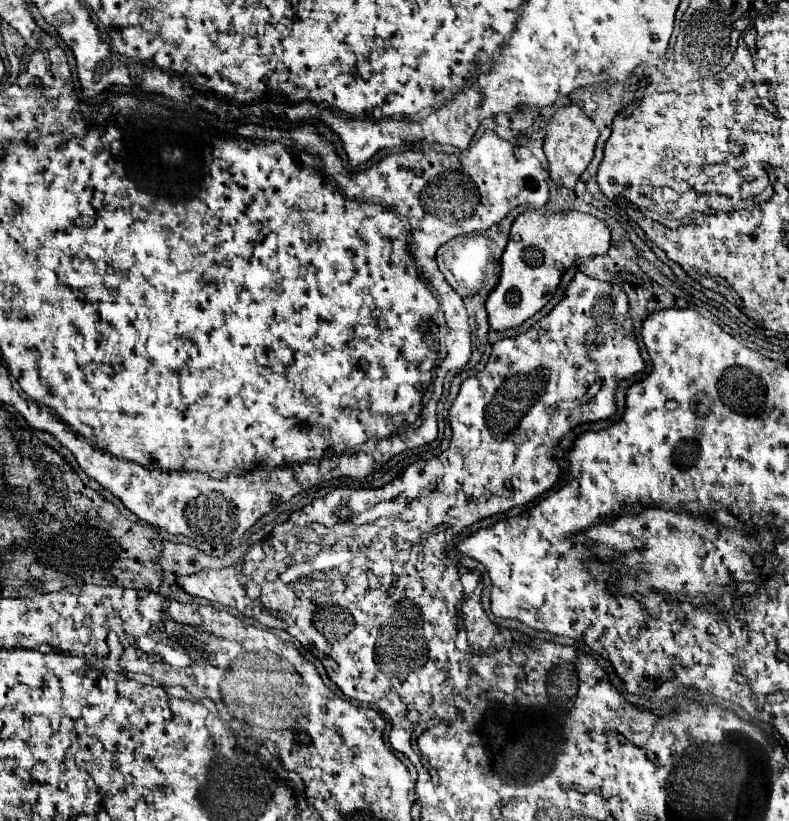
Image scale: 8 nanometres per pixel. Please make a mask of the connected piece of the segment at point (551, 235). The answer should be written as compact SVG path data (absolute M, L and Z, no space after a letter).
M527 210L523 214L517 216L517 220L511 226L511 234L509 234L509 242L507 248L501 256L501 276L497 286L493 288L493 292L487 296L487 316L489 316L489 326L493 330L507 330L507 328L515 328L521 322L529 320L535 312L539 312L549 298L553 296L553 292L557 290L563 272L577 260L577 258L589 258L589 256L599 256L599 254L607 254L611 246L611 232L605 226L603 220L583 214L583 212L547 212L547 210Z

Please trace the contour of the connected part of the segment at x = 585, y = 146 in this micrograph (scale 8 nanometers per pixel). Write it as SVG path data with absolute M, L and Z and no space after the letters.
M577 104L563 106L555 112L555 116L551 118L549 128L547 128L543 150L547 156L547 164L549 164L549 176L557 186L565 186L565 188L575 186L575 182L579 180L583 170L593 160L593 148L595 148L597 138L599 138L597 126Z

